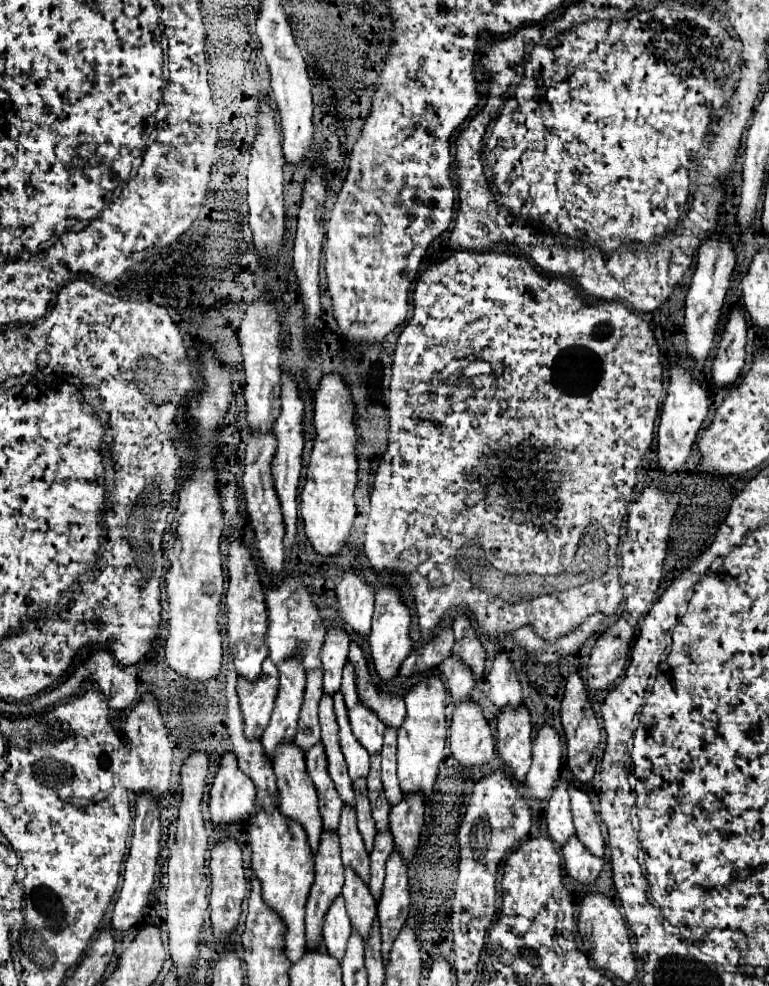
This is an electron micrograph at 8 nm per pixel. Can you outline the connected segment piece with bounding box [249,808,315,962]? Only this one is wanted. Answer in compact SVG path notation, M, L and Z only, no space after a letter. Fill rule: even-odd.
M279 808L275 812L257 810L249 822L249 842L253 848L251 868L261 880L263 900L273 908L287 924L287 958L297 962L305 954L305 902L313 884L313 852L303 832L303 826L295 820L283 818Z

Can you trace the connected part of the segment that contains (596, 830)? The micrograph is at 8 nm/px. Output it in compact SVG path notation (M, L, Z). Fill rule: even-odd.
M575 784L569 786L569 796L571 796L571 808L573 808L573 824L577 830L577 838L589 848L595 856L603 856L605 850L605 840L597 822L597 814L593 810L591 798L587 792Z

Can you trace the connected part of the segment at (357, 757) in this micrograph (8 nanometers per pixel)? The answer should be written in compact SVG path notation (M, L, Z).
M341 690L335 692L333 700L335 700L335 714L337 714L337 724L339 724L339 740L341 740L341 748L349 766L349 776L351 780L357 780L359 776L367 776L369 772L369 752L359 744L359 740L351 732L351 724L349 724Z

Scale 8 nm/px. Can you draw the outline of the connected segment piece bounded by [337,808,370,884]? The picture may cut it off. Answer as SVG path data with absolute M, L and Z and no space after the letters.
M355 808L341 810L341 822L337 828L341 838L341 854L343 864L351 866L359 877L368 884L370 880L370 858L363 846L363 838L359 836Z

